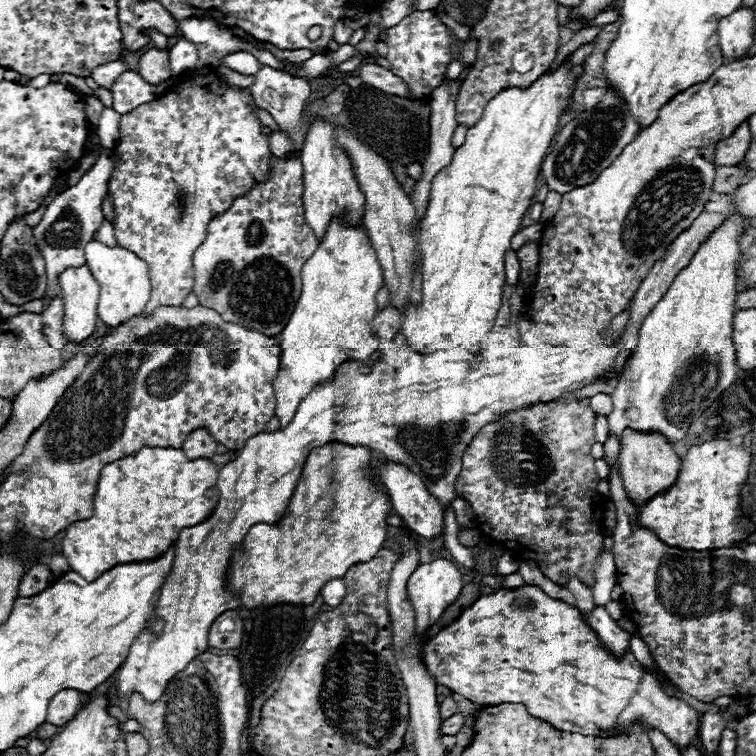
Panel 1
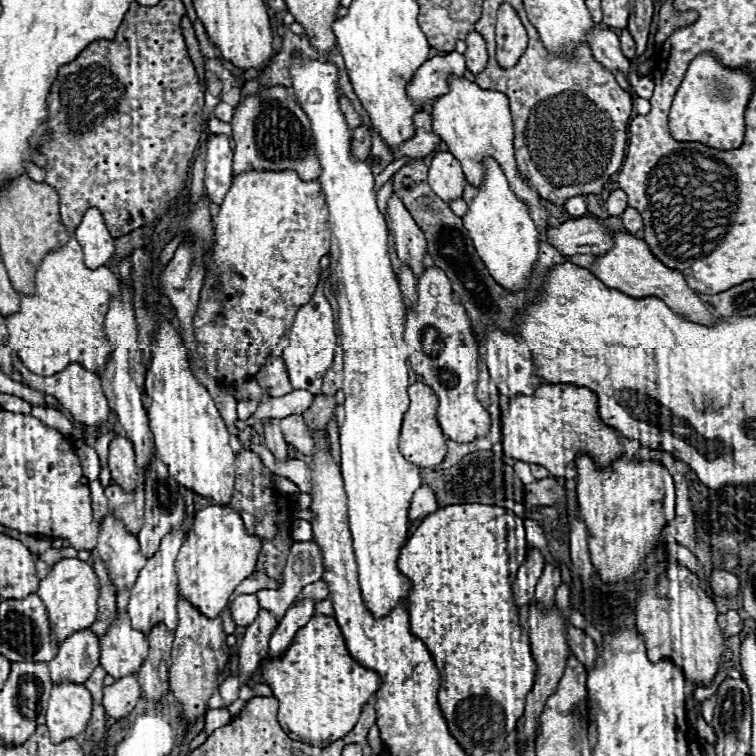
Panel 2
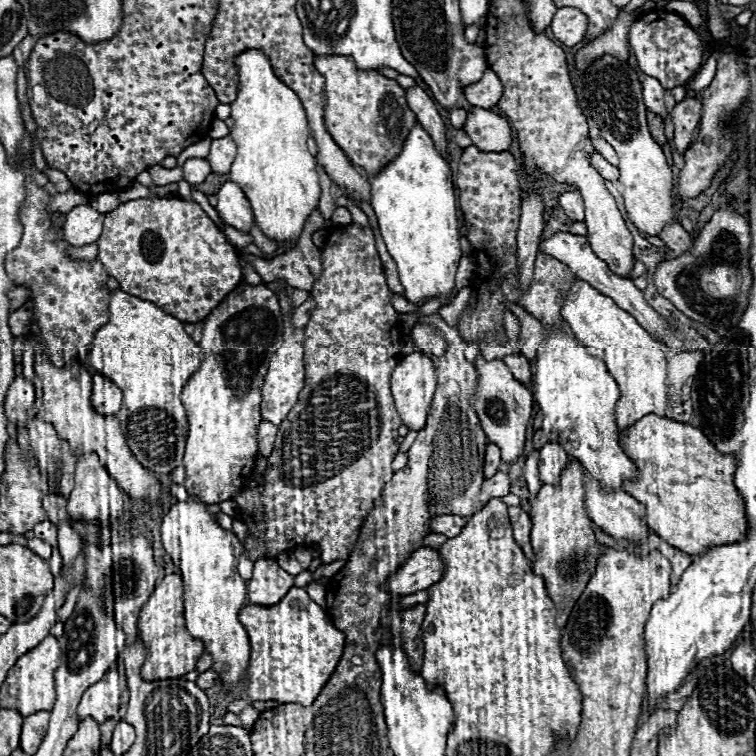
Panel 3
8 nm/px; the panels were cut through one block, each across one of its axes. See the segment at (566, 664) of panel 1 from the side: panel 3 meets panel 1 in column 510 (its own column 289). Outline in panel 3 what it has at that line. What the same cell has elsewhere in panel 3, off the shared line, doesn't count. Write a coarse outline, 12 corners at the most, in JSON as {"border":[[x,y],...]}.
{"border":[[292,586],[238,618],[250,636],[248,708],[310,706],[346,636]]}

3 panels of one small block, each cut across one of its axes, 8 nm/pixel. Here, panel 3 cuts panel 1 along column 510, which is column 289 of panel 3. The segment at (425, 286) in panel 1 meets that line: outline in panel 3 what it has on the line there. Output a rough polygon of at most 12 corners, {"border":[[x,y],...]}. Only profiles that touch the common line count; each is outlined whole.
{"border":[[262,50],[234,58],[230,180],[296,246],[320,200],[300,98]]}

